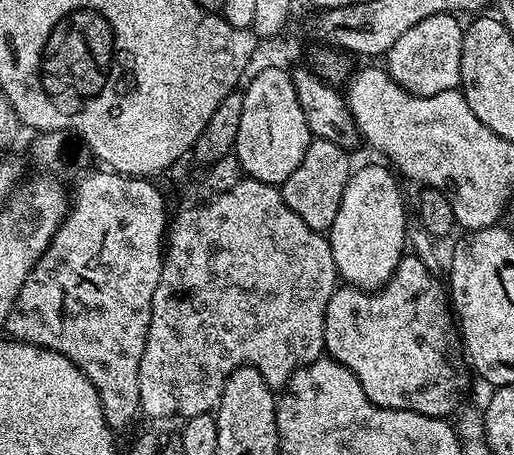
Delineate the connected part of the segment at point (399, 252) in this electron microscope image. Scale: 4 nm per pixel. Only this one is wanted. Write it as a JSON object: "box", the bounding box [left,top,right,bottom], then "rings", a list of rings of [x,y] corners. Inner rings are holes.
{"box":[326,163,408,291],"rings":[[[372,163],[353,170],[346,193],[342,193],[342,205],[338,205],[338,217],[334,217],[332,230],[326,235],[332,246],[337,276],[359,291],[380,290],[406,254],[404,230],[408,219],[404,216],[404,195],[396,184],[397,176],[384,167]]]}

